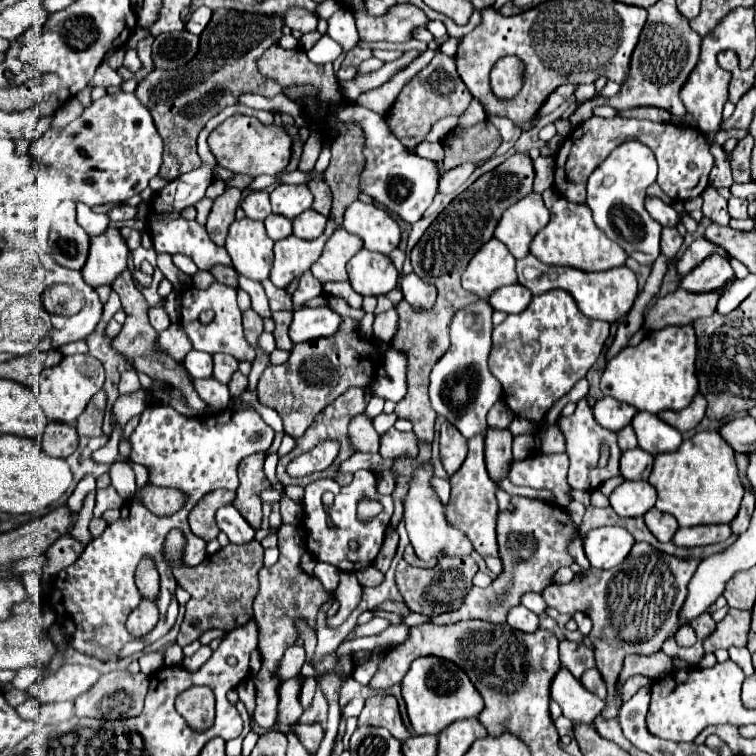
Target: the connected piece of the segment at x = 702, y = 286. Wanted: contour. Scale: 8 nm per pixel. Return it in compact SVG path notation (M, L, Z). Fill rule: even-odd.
M710 254L682 278L680 288L688 292L712 292L722 288L722 284L732 276L734 272L730 268L730 262L722 254Z

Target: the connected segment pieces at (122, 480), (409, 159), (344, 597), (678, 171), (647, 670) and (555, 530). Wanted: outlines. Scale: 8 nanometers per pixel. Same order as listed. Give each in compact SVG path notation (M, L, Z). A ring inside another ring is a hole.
M116 462L110 468L110 478L112 478L112 486L118 490L118 494L124 500L130 500L136 492L136 476L134 470L130 468L130 464L126 462Z
M352 102L348 104L340 114L342 122L356 122L362 126L366 134L366 168L360 178L360 188L364 194L372 196L376 202L384 204L388 210L396 212L404 222L418 222L426 208L432 204L432 198L436 194L440 168L434 160L426 160L416 156L416 152L406 150L398 138L394 138L388 122L384 116Z
M340 572L340 583L334 591L335 599L339 602L338 612L328 617L326 624L330 628L336 628L348 618L348 614L358 606L362 598L362 586L356 580L355 572Z
M592 116L580 126L572 130L572 134L564 140L558 154L554 156L556 170L554 170L554 188L560 196L570 202L586 202L586 180L598 168L608 154L628 140L638 140L646 144L656 160L658 160L658 184L660 188L674 200L684 202L690 198L700 196L708 186L708 176L714 166L714 156L710 154L710 144L706 136L690 126L678 125L672 122L648 122L636 118L600 118ZM694 164L694 168L690 168Z
M662 650L652 654L652 656L626 656L624 660L624 668L620 672L620 680L624 682L626 678L634 676L634 674L642 674L648 676L652 680L664 678L672 672L672 658L666 656Z
M512 496L512 508L498 514L498 550L504 564L504 572L488 588L472 588L458 610L436 616L434 624L446 624L454 620L478 618L494 624L506 622L506 612L518 606L520 596L526 592L542 592L550 584L552 574L560 566L572 566L574 558L568 552L570 542L578 536L580 526L572 520L566 508L524 496Z

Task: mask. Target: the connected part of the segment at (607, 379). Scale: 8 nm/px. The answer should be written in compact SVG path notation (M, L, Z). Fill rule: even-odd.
M686 324L652 330L638 346L624 348L606 364L600 390L604 396L612 396L620 402L632 404L636 410L646 410L652 414L686 408L698 394L694 326Z

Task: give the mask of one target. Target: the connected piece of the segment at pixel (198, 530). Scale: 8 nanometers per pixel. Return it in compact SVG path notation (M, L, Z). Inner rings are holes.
M214 490L210 494L206 494L190 512L188 516L188 522L190 522L190 528L196 536L204 538L206 542L214 540L218 536L218 526L216 526L216 520L214 520L214 514L216 514L216 508L218 506L224 506L224 504L230 504L234 500L234 492L230 490Z

